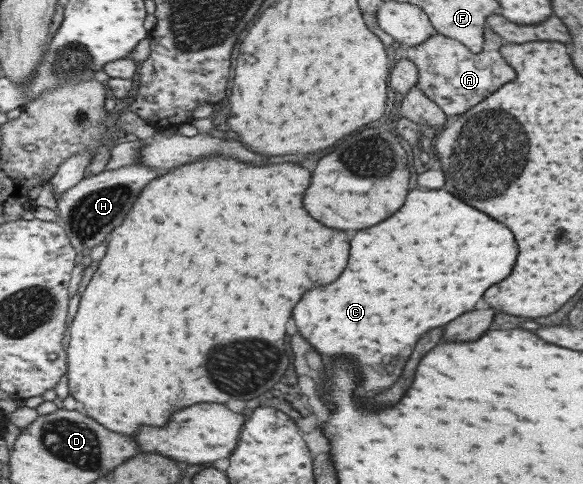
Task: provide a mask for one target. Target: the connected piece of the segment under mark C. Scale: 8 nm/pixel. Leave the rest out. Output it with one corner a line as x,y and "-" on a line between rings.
412,190
410,198
406,202
406,206
394,214
394,218
388,218
386,222
382,222
380,226
374,226
370,230
362,230
362,234
356,234
352,238
352,256
350,256
350,266
346,268
346,274
342,274
342,278
338,278
338,282
334,286
326,286
322,290
314,290
310,294
306,294
306,298
302,298
302,302
298,304
298,310
294,310
294,318
296,324
300,328
300,334
322,354
326,354
328,358
350,358
360,366
360,380
358,380
358,388
354,392
354,396
368,396
370,392
382,392
388,390
402,374
410,354
414,352
416,344
420,342
420,338
424,334
428,334
430,330
448,324
450,320
458,318
464,312
474,310
476,302
482,298
484,290
490,288
492,284
504,280
510,272
512,272
512,264
516,260
516,244
512,240
512,234
506,230
506,226
502,226
500,222
488,218
486,214
462,204
460,200
456,200
452,194
444,192
444,190

